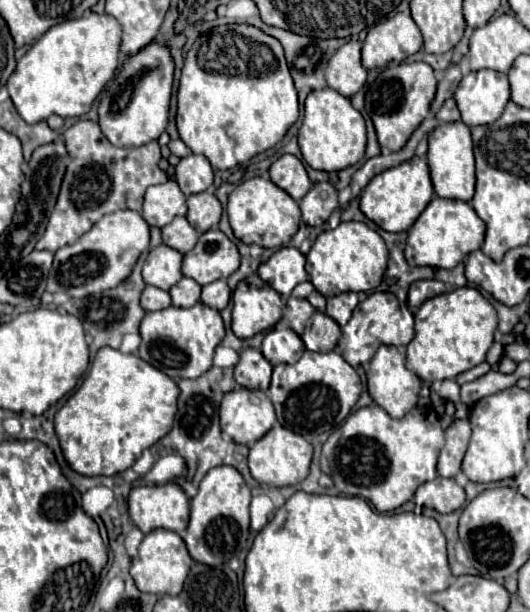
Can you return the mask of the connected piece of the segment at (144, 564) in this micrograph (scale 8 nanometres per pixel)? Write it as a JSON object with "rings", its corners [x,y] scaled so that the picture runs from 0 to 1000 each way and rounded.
{"rings":[[[296,863],[296,866],[274,873],[270,886],[262,889],[262,905],[247,918],[247,941],[251,941],[251,948],[266,967],[330,974],[345,961],[345,951],[357,938],[360,922],[364,922],[364,915],[353,902],[345,879],[334,869]]]}

